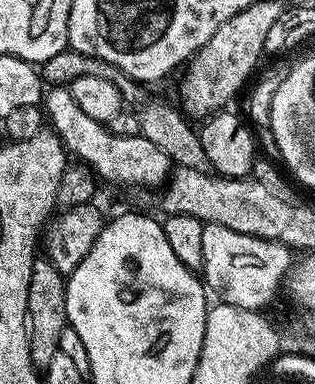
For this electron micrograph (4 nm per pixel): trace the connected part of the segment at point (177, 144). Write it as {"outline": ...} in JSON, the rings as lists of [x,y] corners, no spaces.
{"outline":[[[68,46],[60,54],[52,54],[52,58],[48,58],[46,63],[41,65],[40,75],[43,81],[50,86],[68,86],[72,82],[76,82],[76,78],[84,78],[85,76],[95,76],[112,82],[116,86],[116,90],[120,90],[122,99],[127,105],[143,103],[139,108],[136,108],[138,131],[141,136],[148,138],[148,142],[160,146],[160,150],[164,150],[164,154],[168,154],[171,165],[188,170],[200,170],[201,172],[211,171],[208,154],[204,154],[204,146],[198,137],[199,129],[193,128],[190,125],[193,123],[175,105],[174,109],[168,101],[146,100],[146,92],[142,89],[145,87],[139,81],[133,80],[128,74],[124,74],[116,66],[112,66],[95,56],[77,52],[75,48]]]}

